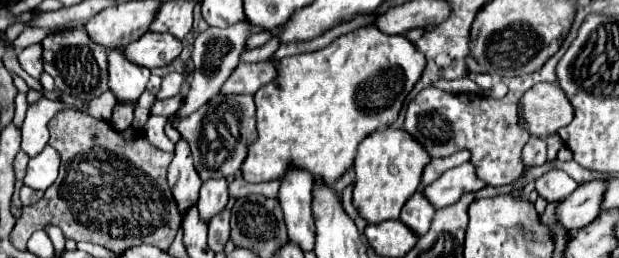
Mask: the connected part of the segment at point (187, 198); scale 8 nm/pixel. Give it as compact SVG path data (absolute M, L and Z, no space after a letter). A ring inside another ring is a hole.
M179 141L175 145L175 157L169 165L169 175L167 175L171 193L177 201L177 209L181 215L187 213L187 209L191 209L197 199L199 199L199 175L193 167L191 161L191 151L187 149L187 141Z

